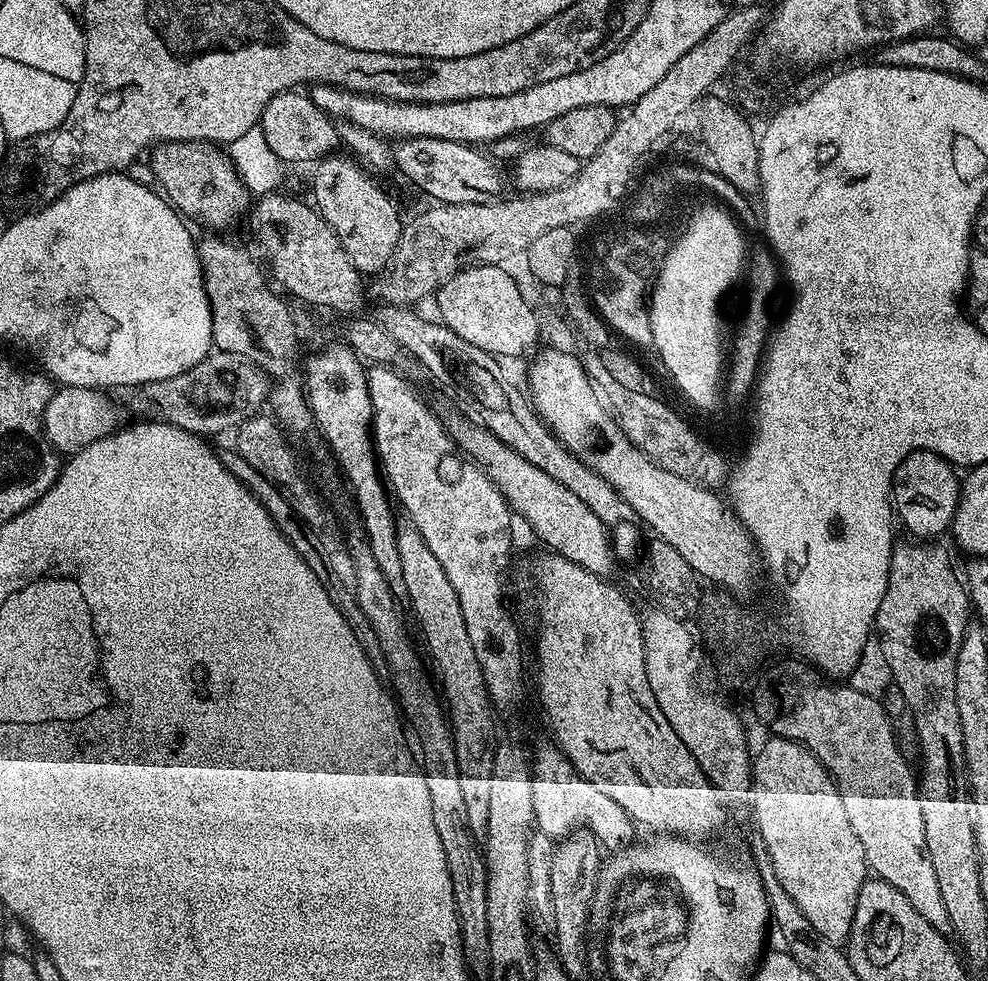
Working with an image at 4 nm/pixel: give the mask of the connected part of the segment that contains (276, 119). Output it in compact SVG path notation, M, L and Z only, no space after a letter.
M293 90L270 98L270 102L266 102L266 110L262 110L258 125L270 150L288 166L319 162L324 157L333 155L340 144L340 136L336 133L337 125L332 117L314 106L311 95L304 93L303 96L302 93L303 91Z

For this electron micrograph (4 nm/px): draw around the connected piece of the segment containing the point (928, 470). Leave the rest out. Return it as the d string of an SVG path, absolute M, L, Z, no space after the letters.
M921 448L917 452L911 452L910 455L900 463L892 475L892 506L895 515L904 523L904 528L908 532L913 532L916 538L940 538L943 532L947 533L952 526L952 519L956 513L956 507L960 501L961 477L956 477L957 469L949 464L947 460L941 458L938 454L927 452Z

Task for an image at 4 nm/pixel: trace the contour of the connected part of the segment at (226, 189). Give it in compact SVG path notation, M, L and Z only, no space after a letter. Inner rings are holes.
M164 141L153 151L152 170L159 182L158 185L165 197L171 202L174 209L187 219L197 218L198 221L220 232L222 228L234 223L238 216L249 209L252 202L251 193L242 183L229 155L217 145L208 141Z

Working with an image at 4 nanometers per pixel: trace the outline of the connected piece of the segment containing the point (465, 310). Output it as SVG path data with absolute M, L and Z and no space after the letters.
M498 264L461 268L456 275L441 284L435 293L434 301L440 311L438 320L466 342L491 352L497 358L527 357L541 339L541 321L532 313L524 297L525 289L518 283L517 277L512 277L506 269Z

